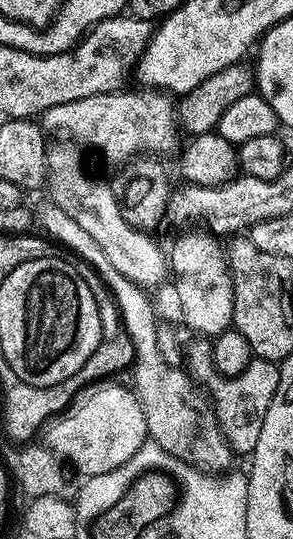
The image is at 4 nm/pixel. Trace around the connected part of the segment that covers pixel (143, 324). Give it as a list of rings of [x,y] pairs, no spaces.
[[[53,204],[40,207],[38,210],[38,222],[42,225],[41,233],[45,237],[55,243],[61,244],[63,242],[64,245],[71,246],[88,265],[94,266],[90,268],[92,268],[93,273],[102,277],[106,290],[109,293],[114,293],[112,302],[118,308],[122,329],[128,332],[128,336],[134,342],[134,365],[132,367],[134,382],[132,381],[132,386],[145,410],[146,432],[149,441],[155,442],[160,448],[164,448],[164,452],[184,460],[188,465],[193,466],[195,470],[200,470],[207,476],[218,476],[223,472],[229,471],[231,469],[231,467],[229,468],[230,461],[235,461],[236,455],[229,443],[226,442],[224,435],[222,435],[222,425],[218,422],[213,401],[207,397],[204,390],[204,395],[202,395],[201,388],[181,370],[183,368],[181,365],[166,359],[163,343],[161,341],[158,343],[158,314],[154,311],[154,302],[149,298],[151,295],[148,290],[140,284],[133,283],[119,269],[115,269],[115,265],[108,260],[107,254],[96,244],[96,240],[92,240],[92,236],[88,236],[88,232],[84,232],[84,228],[80,228],[80,224],[76,224],[76,220],[72,220],[72,216],[68,216],[68,212],[64,212],[64,208]]]

